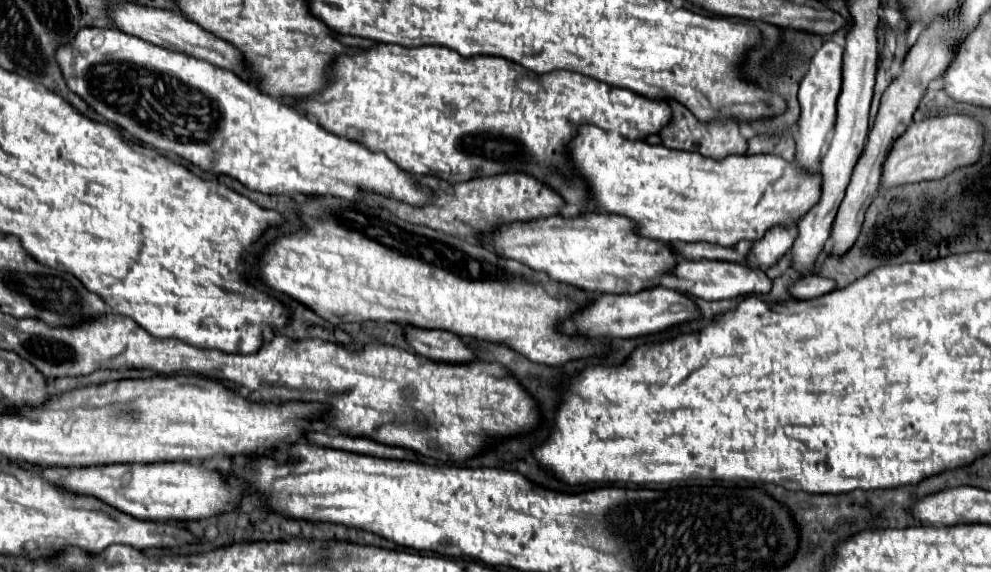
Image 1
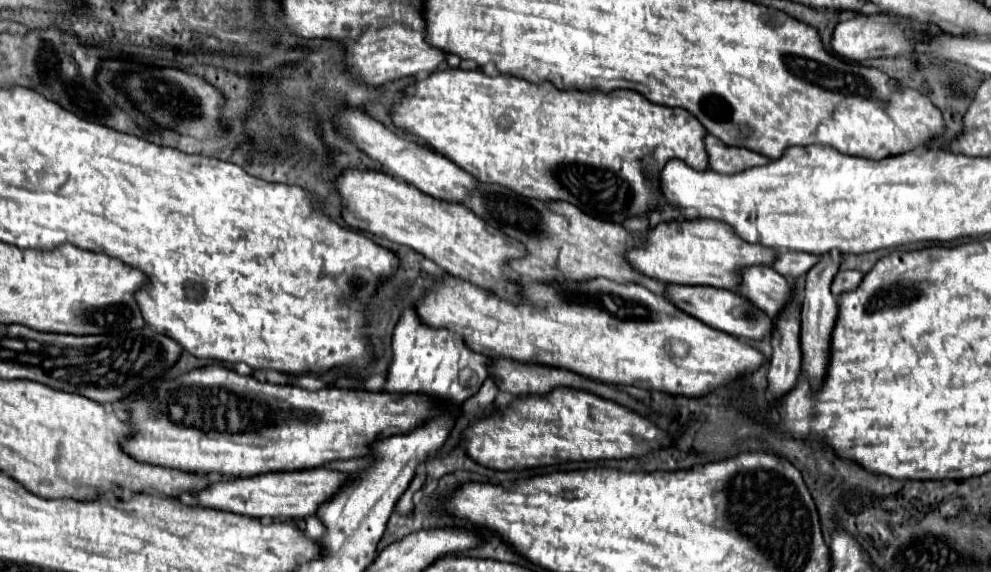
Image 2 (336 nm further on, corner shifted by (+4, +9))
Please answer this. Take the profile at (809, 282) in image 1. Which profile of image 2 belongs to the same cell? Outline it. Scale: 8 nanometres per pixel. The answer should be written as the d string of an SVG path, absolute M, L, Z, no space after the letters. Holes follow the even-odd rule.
M841 270L841 272L837 272L837 276L835 276L833 284L831 284L833 296L839 296L843 292L849 292L849 290L857 288L861 278L863 278L863 274L859 270Z

